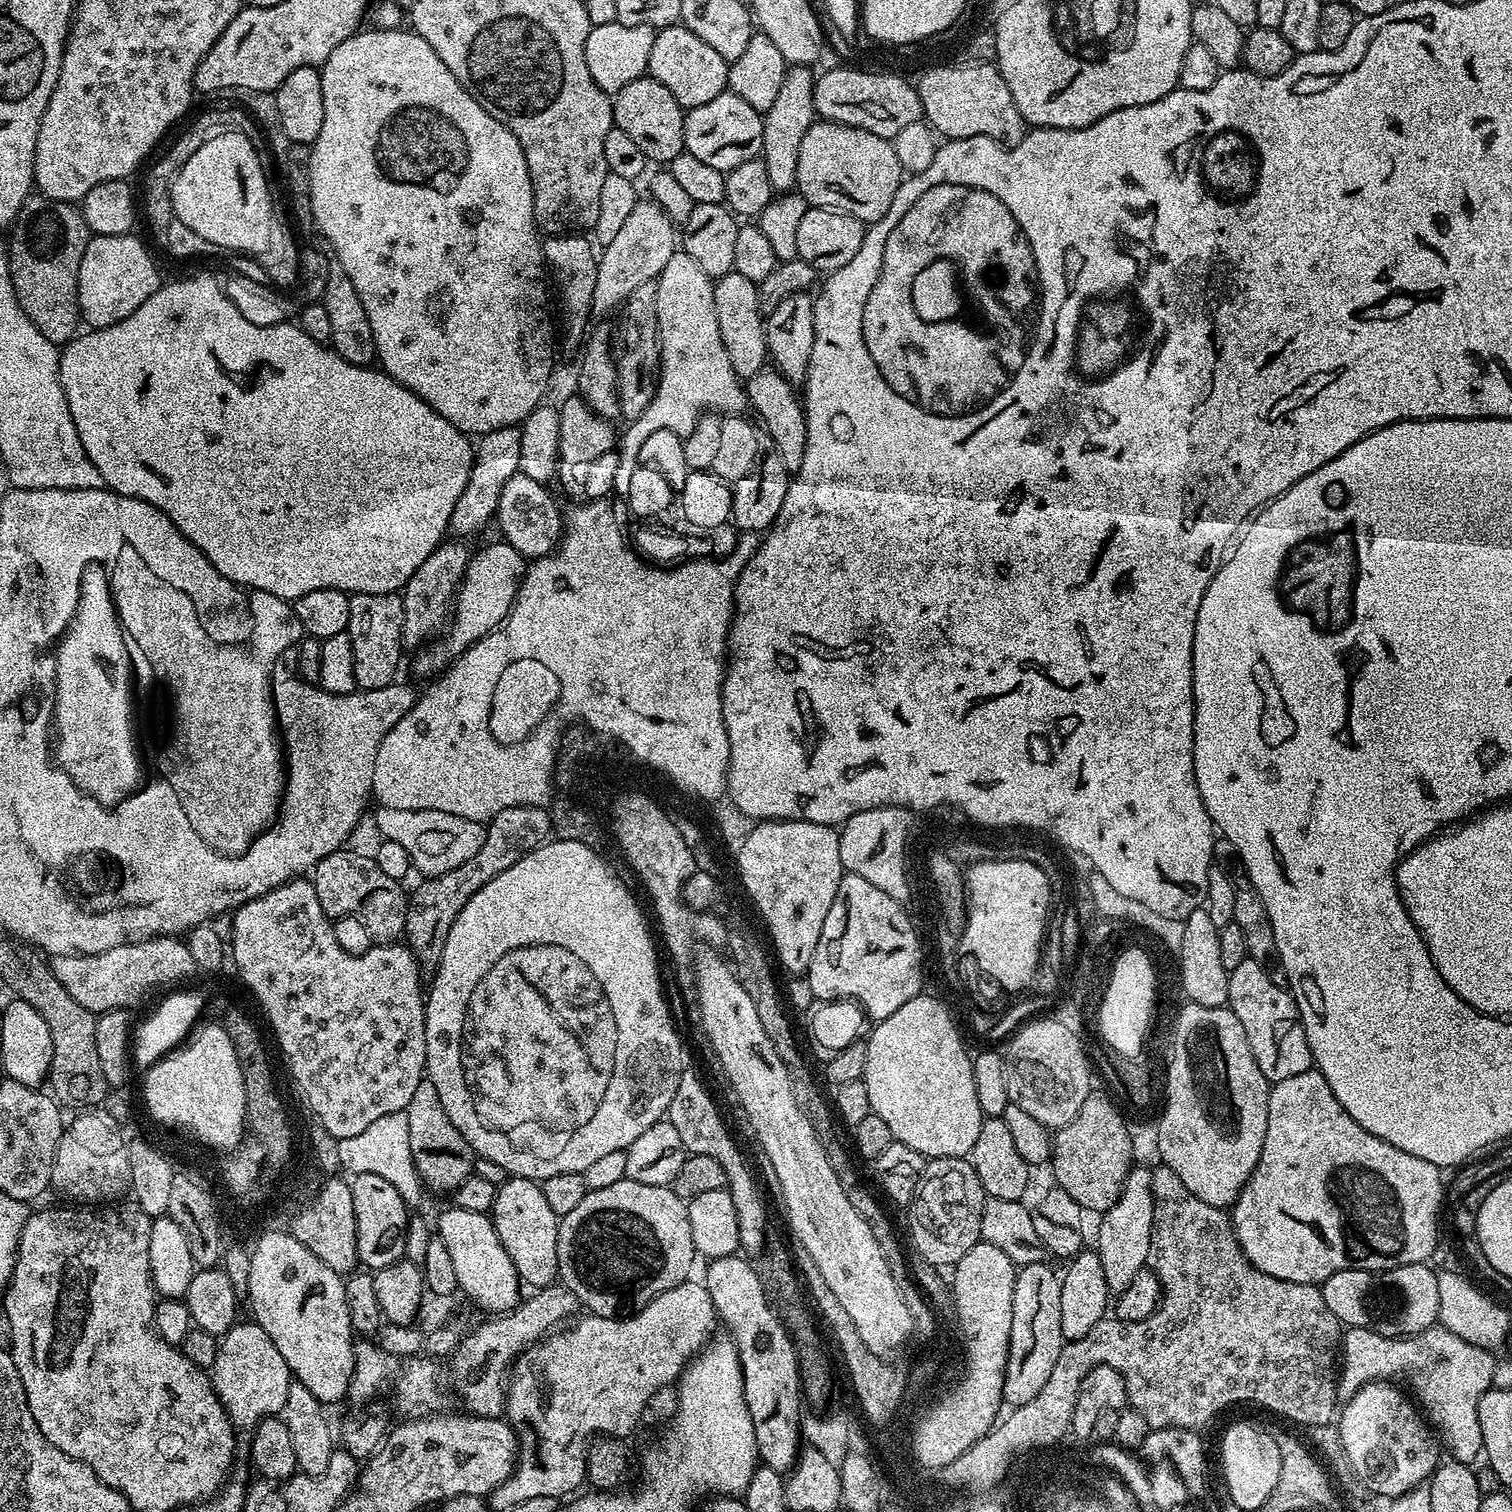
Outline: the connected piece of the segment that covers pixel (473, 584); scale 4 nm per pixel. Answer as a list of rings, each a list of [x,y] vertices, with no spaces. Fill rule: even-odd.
[[[488,544],[481,552],[474,552],[464,570],[464,579],[454,593],[454,607],[451,609],[446,631],[413,655],[417,655],[412,660],[413,670],[420,676],[435,677],[443,673],[471,644],[500,627],[512,610],[525,571],[526,557],[518,554],[518,550],[514,550],[514,546],[509,544]]]

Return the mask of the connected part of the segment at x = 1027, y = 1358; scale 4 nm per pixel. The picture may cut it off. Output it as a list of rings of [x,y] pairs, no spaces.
[[[1044,1262],[1023,1265],[1014,1282],[1008,1365],[1004,1367],[1004,1404],[1012,1408],[1030,1402],[1046,1386],[1050,1370],[1054,1370],[1054,1362],[1058,1362],[1058,1354],[1066,1343],[1062,1334],[1060,1276],[1046,1265]]]

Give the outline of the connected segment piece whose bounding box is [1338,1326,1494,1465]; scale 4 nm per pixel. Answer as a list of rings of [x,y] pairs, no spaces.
[[[1368,1326],[1348,1328],[1343,1333],[1339,1395],[1347,1398],[1372,1380],[1391,1381],[1396,1378],[1392,1376],[1401,1376],[1447,1455],[1471,1465],[1476,1452],[1478,1456],[1478,1402],[1480,1395],[1492,1387],[1493,1353],[1458,1338],[1443,1326],[1433,1326],[1419,1336],[1407,1338],[1393,1338],[1385,1336],[1383,1331],[1371,1332],[1370,1329]]]

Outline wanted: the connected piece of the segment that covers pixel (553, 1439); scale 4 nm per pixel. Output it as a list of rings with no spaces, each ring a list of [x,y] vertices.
[[[689,1278],[658,1294],[641,1312],[623,1318],[584,1314],[571,1326],[553,1331],[525,1348],[510,1369],[506,1393],[506,1419],[518,1437],[518,1459],[510,1478],[493,1490],[490,1497],[493,1509],[510,1510],[530,1498],[564,1498],[575,1493],[575,1488],[586,1480],[588,1447],[593,1437],[603,1434],[628,1438],[652,1395],[679,1381],[686,1365],[713,1339],[716,1326],[718,1315],[710,1294],[699,1279]]]

